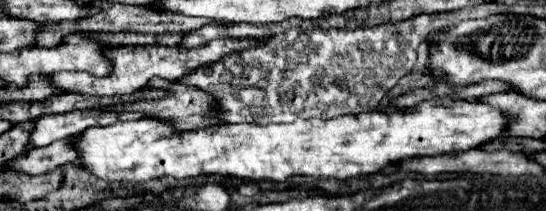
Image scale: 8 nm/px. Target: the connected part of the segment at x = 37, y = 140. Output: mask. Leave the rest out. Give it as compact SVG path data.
M85 109L85 111L71 111L61 115L43 115L35 119L29 147L45 147L55 139L67 139L79 135L89 127L111 125L119 119L119 113L109 113L103 109Z

